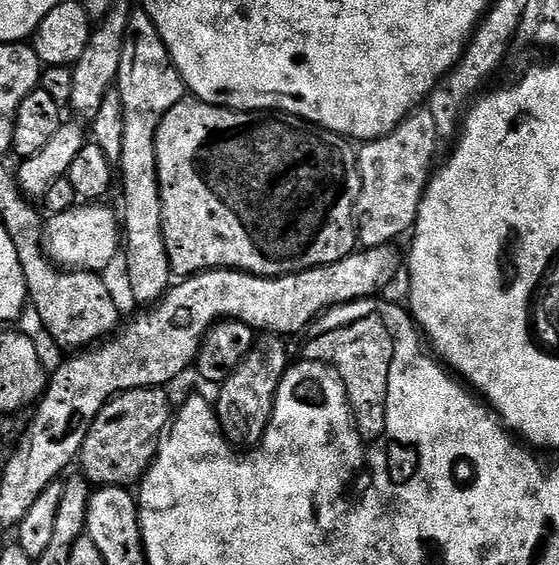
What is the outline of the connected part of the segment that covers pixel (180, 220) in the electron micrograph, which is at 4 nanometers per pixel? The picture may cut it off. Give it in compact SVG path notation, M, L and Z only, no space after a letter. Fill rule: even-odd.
M196 98L180 100L159 122L157 141L157 173L159 174L159 194L163 202L163 242L167 246L167 258L171 262L174 277L198 276L216 268L237 268L240 272L250 272L256 276L286 276L331 262L339 262L358 251L357 243L357 203L361 193L361 175L357 165L358 149L346 137L328 132L315 124L306 124L296 118L286 118L272 110L264 112L240 112L237 108L220 108Z

